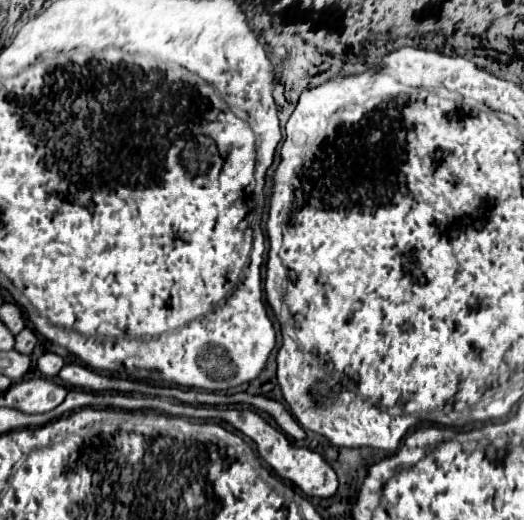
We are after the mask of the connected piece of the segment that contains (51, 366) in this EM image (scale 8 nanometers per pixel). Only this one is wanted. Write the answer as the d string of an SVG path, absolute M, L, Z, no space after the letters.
M45 353L45 355L41 355L41 357L37 359L37 369L39 369L45 377L55 377L55 375L61 371L63 365L65 365L63 359L61 359L59 355L55 355L55 353Z

